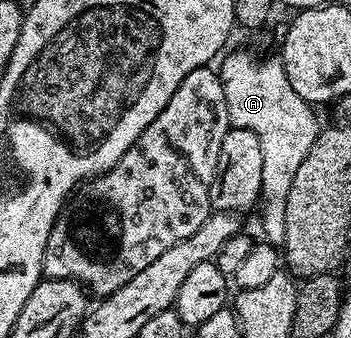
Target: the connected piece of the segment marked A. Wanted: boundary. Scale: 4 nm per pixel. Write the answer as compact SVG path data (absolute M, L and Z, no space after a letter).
M233 52L225 58L220 61L218 75L225 92L228 125L232 129L245 128L253 132L261 143L261 226L264 241L279 248L285 240L285 197L297 169L301 168L306 153L319 135L321 124L317 122L314 107L299 97L289 84L278 57L257 63L247 52Z

